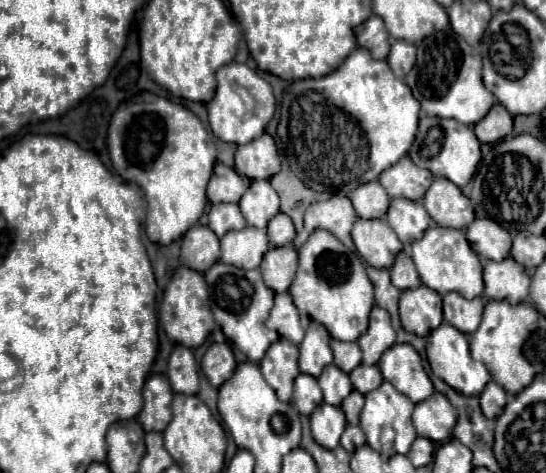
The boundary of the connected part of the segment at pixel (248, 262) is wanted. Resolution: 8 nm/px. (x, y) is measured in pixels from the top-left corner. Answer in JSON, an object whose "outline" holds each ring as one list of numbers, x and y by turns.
{"outline":[[245,227,221,237,221,261,241,269,259,267,267,249,267,233,263,229]]}

